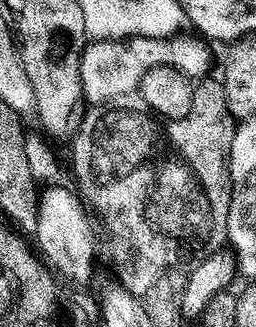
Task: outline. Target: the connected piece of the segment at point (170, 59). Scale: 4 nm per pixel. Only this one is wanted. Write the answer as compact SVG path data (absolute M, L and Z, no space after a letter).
M181 35L172 37L124 37L121 41L93 41L81 50L78 73L81 76L81 96L89 105L103 105L125 99L136 90L147 71L169 65L190 79L201 79L213 65L213 53L200 36L184 41Z

